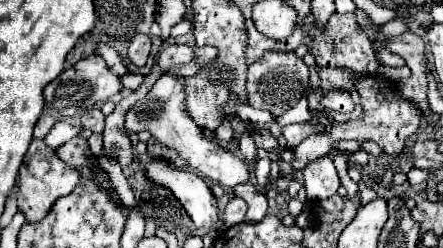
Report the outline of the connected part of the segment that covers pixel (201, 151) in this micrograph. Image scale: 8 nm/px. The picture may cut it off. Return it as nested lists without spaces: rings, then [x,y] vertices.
[[[163,73],[157,79],[157,83],[151,87],[151,91],[141,101],[137,101],[135,107],[127,113],[125,127],[129,133],[149,131],[157,141],[179,151],[189,161],[189,167],[193,171],[197,171],[199,175],[203,175],[211,181],[217,181],[223,187],[233,189],[239,183],[251,181],[251,169],[245,163],[245,159],[241,159],[235,153],[225,151],[221,145],[207,141],[203,137],[201,129],[193,123],[193,119],[189,117],[189,113],[185,109],[185,83],[183,83],[183,77],[179,77],[179,75]]]

